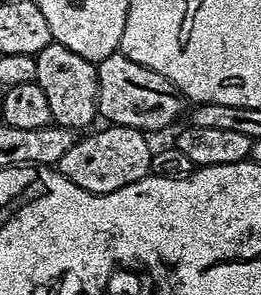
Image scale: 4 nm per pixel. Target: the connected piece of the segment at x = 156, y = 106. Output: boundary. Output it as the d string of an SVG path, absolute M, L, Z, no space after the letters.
M117 50L110 57L96 64L98 70L98 116L110 124L119 124L129 128L139 128L142 132L153 134L166 128L182 112L184 97L176 85L164 74L156 74L156 70L148 70L148 66L140 66L132 62Z

